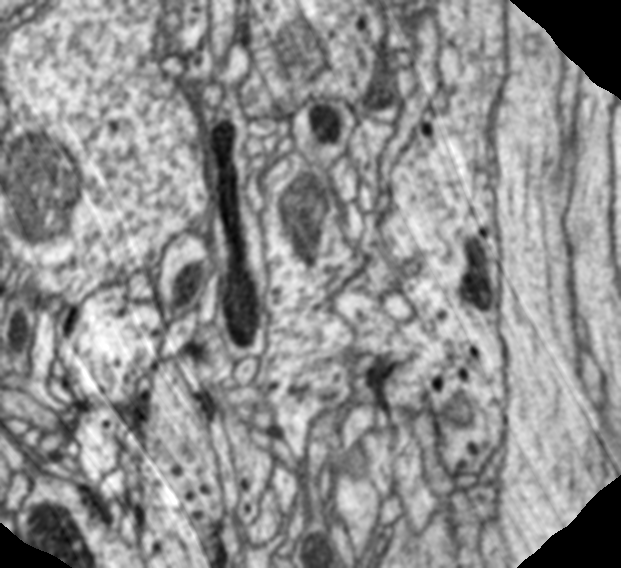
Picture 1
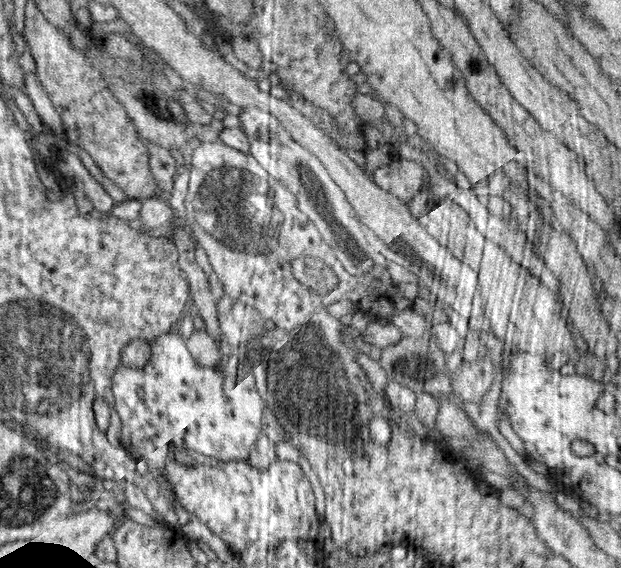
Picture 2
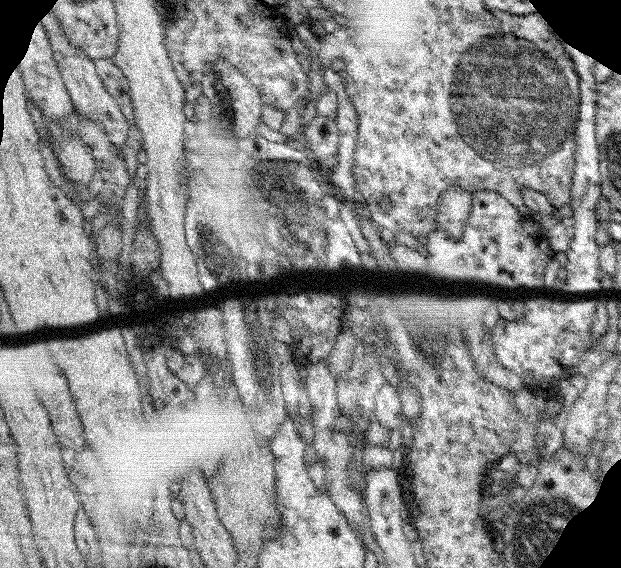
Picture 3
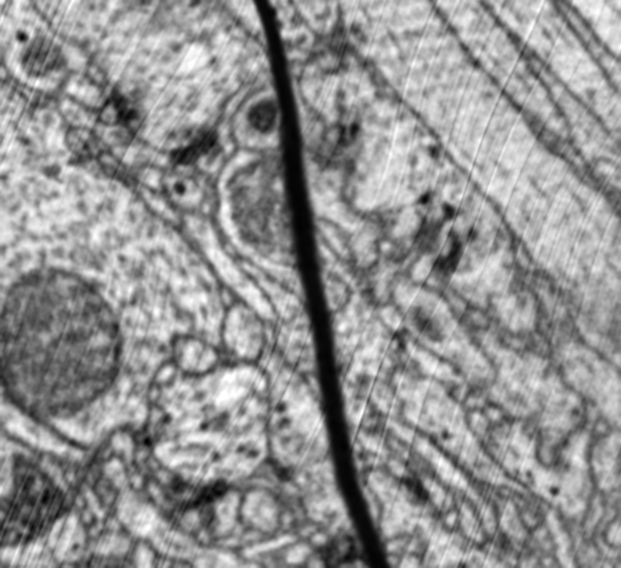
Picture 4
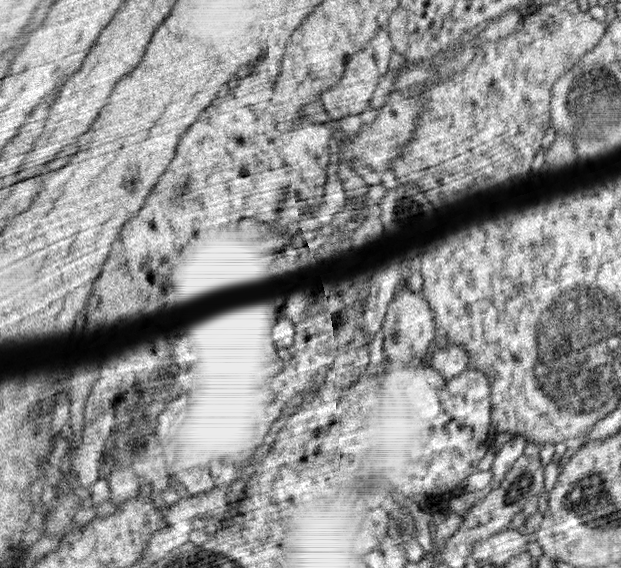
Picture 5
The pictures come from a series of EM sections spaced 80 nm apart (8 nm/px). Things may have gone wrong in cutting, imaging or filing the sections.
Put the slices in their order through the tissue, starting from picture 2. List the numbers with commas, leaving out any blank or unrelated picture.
2, 3, 4, 5, 1

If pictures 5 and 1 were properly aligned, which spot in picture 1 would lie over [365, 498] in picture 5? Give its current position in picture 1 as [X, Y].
[141, 430]

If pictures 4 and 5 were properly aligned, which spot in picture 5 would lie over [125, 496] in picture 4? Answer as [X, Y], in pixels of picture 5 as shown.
[501, 497]

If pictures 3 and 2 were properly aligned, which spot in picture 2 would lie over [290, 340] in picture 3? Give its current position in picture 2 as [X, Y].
[410, 292]

